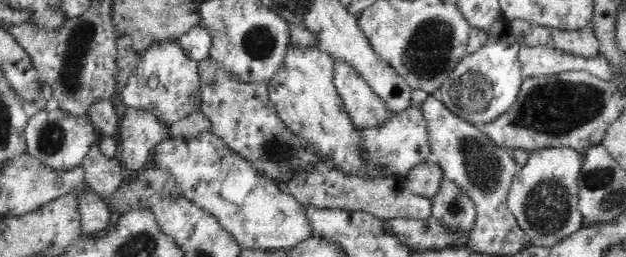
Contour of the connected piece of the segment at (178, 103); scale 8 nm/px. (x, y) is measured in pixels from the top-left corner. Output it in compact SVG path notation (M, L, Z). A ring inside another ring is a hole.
M165 38L163 41L153 42L142 51L133 77L129 79L128 89L122 94L123 104L127 108L149 109L149 107L154 107L160 119L170 123L200 111L201 78L197 62L185 52L180 38Z

